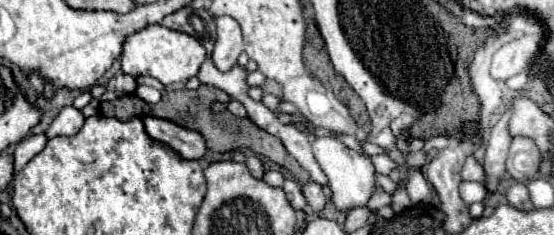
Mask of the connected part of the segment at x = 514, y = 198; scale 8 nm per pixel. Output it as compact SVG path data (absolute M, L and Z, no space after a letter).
M516 182L516 189L511 185L510 189L506 192L506 198L511 206L520 208L520 210L530 210L532 208L532 202L530 202L530 194L528 194L528 188L526 184L520 184Z

